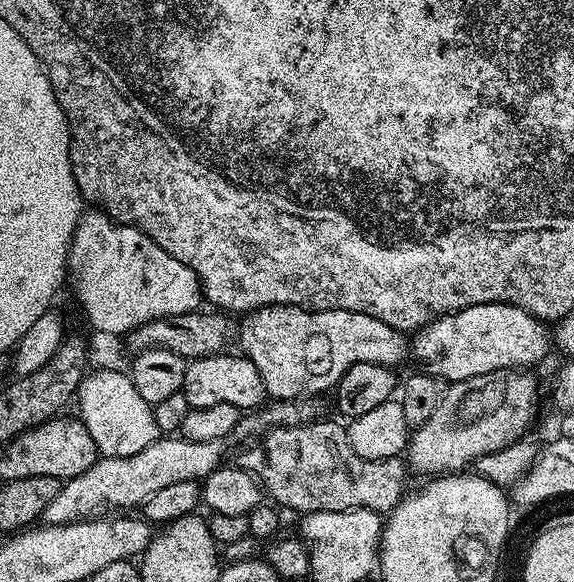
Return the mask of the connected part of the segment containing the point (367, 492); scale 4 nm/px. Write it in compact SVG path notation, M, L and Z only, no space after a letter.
M305 422L276 425L279 426L276 430L264 436L263 446L251 446L240 452L238 469L250 472L261 483L266 497L272 503L280 507L288 506L296 510L299 516L342 510L372 510L381 516L390 514L405 497L404 459L362 458L353 452L349 444L346 425Z

